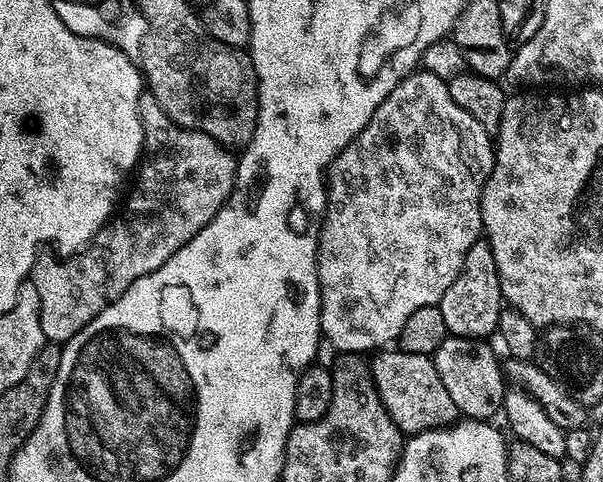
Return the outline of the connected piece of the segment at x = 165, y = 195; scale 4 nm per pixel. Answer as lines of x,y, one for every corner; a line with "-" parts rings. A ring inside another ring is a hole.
150,95
140,97
139,116
143,118
146,153
137,169
139,182
127,206
126,201
122,206
123,218
104,225
86,249
66,259
59,259
63,261
36,260
31,271
29,280
37,287
37,299
41,299
41,331
48,342
65,343
73,339
73,335
81,332
98,313
105,311
105,307
121,299
121,295
125,295
125,291
129,291
129,287
133,287
141,275
157,271
157,267
177,255
177,251
181,251
181,247
185,247
185,243
189,243
189,239
193,239
193,235
197,235
197,231
208,225
217,211
221,211
233,191
237,164
234,152
216,144
204,133
194,133
191,129
182,129
180,125
172,123

